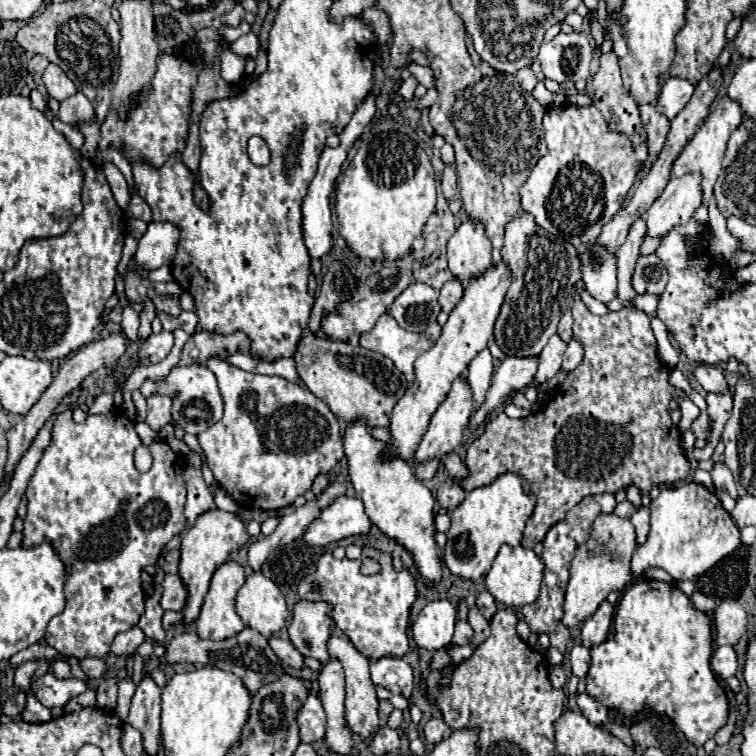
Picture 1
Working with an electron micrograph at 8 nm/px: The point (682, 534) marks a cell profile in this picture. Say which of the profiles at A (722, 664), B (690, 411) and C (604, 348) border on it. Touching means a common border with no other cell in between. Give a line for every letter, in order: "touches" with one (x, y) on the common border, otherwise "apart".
A: apart
B: apart
C: touches (674, 484)

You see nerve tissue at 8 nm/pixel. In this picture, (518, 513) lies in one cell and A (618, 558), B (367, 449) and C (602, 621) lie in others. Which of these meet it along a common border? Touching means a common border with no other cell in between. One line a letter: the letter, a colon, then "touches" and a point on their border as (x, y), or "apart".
A: apart
B: touches (442, 558)
C: apart

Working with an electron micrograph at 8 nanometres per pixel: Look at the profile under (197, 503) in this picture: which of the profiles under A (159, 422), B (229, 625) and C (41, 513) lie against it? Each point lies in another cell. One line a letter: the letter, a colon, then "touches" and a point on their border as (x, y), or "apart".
A: apart
B: apart
C: touches (185, 499)

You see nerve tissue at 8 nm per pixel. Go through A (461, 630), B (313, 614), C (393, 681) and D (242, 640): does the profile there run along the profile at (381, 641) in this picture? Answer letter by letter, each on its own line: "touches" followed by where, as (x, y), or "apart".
A: apart
B: touches (322, 600)
C: touches (386, 655)
D: apart

